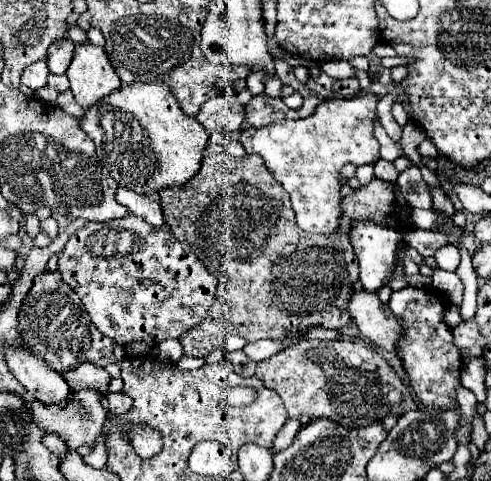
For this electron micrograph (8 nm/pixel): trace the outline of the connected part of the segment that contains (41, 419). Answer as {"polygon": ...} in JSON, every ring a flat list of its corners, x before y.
{"polygon":[[79,390,76,397,78,397,78,402,80,403,70,404,62,409,54,404,46,405,42,402,37,402,37,400,33,400,33,402,27,404,29,410,31,410,31,414,35,416,35,424,39,428,43,428,45,432,53,432,53,434,61,436,73,450,77,450,77,446,81,446,81,444,95,446,95,440,99,438,101,428,105,424,105,416,107,416,107,410,103,408,103,404,99,400,101,396,96,391]]}

